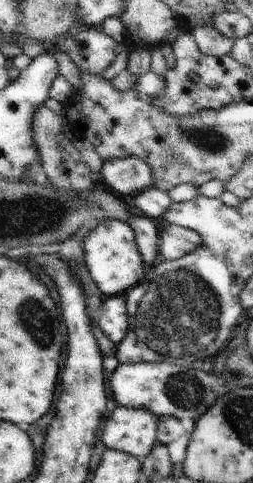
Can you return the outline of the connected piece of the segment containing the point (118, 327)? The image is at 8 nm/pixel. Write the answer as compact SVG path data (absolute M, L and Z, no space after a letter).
M125 294L107 297L99 315L98 325L102 333L113 343L119 345L129 331Z

